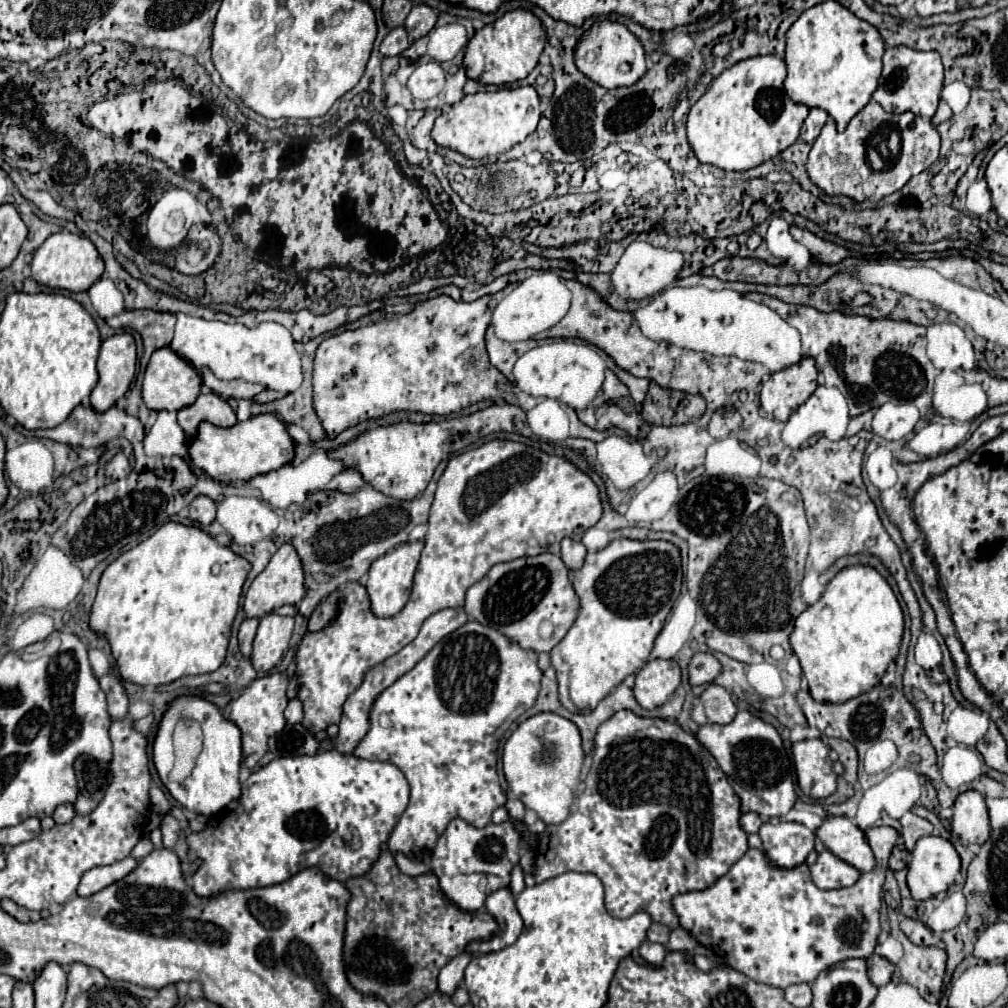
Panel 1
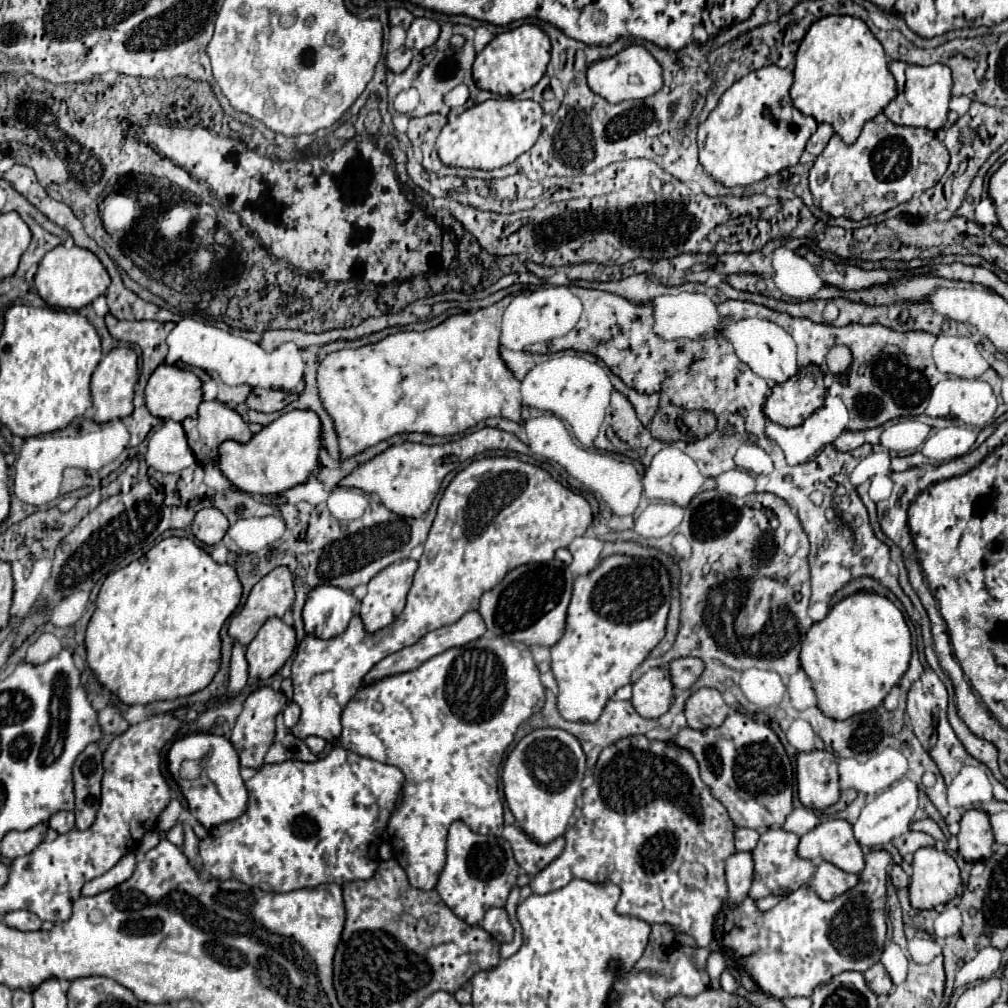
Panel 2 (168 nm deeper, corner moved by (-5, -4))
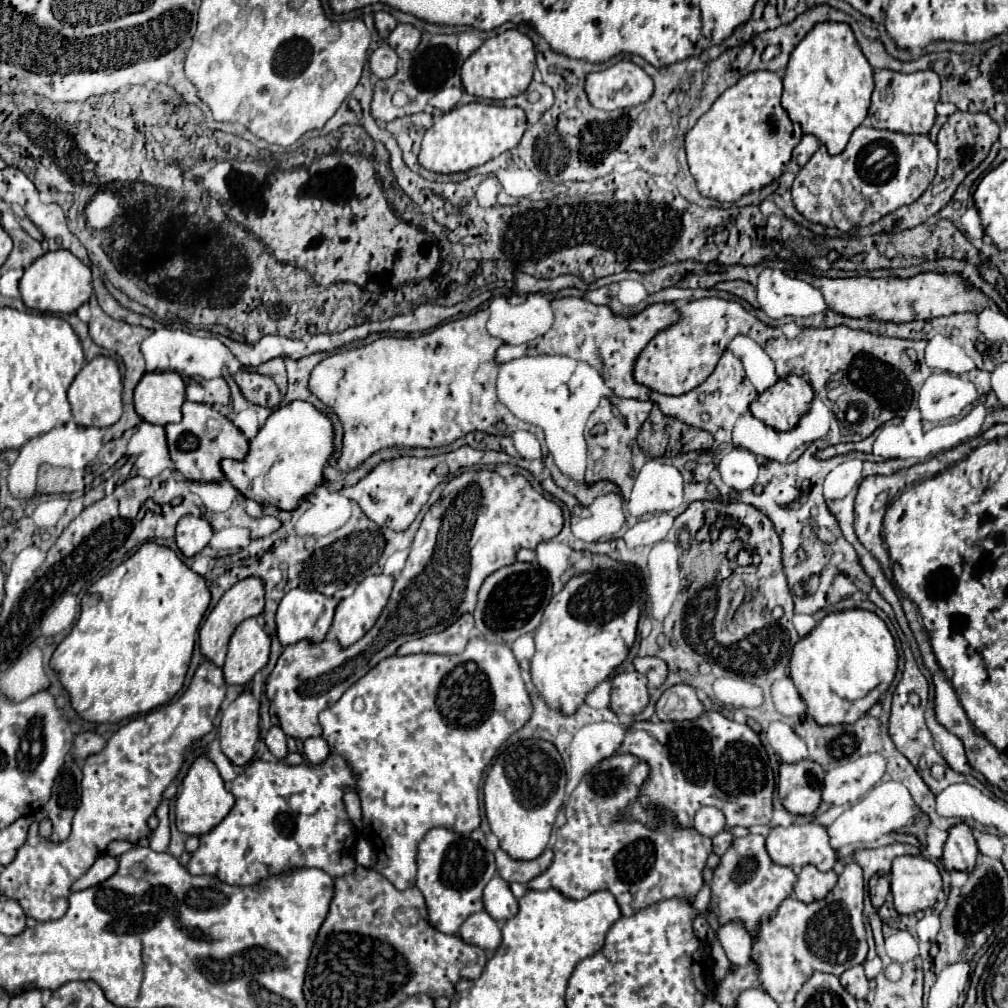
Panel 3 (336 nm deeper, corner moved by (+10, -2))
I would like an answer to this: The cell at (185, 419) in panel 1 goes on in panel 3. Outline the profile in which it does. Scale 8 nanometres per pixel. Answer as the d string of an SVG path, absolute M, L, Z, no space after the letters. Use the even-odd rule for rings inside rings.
M186 401L182 405L182 421L166 425L166 439L174 469L178 469L188 481L216 483L224 477L220 469L222 459L244 459L248 455L248 439L238 427L224 415L204 403ZM214 421L214 423L212 423ZM212 423L212 425L210 425Z

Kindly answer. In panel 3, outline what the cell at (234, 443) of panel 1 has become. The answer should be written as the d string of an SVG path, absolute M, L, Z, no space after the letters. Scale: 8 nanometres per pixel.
M292 401L276 409L260 433L250 441L246 459L222 461L226 479L248 499L282 511L294 511L318 485L324 483L324 467L334 453L334 425L312 403Z

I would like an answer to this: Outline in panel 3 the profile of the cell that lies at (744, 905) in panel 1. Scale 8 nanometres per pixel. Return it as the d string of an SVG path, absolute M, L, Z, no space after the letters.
M856 863L846 865L836 887L826 895L826 899L802 903L788 897L778 907L776 915L760 925L758 939L752 947L752 959L760 965L764 991L776 1001L794 1001L798 989L812 977L814 971L840 977L850 967L864 963L868 945L862 907L864 879L862 869Z

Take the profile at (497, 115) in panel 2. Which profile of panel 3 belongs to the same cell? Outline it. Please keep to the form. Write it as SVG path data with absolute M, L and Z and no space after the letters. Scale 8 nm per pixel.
M468 103L444 113L424 135L420 165L434 173L460 173L472 167L480 167L490 159L496 159L504 151L514 149L526 129L526 115L518 107L498 107L488 103Z

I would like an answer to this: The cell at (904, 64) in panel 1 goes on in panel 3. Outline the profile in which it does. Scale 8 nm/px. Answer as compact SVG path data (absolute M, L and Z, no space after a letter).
M888 69L874 71L876 89L872 93L870 105L870 125L876 129L888 129L898 133L920 133L928 135L936 119L936 103L940 99L940 79L932 69L916 73L896 73Z

